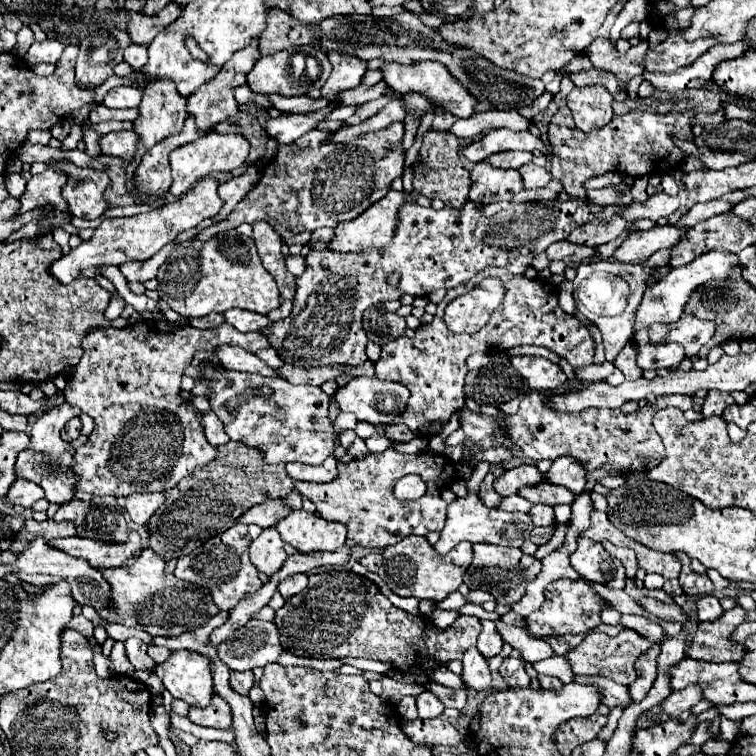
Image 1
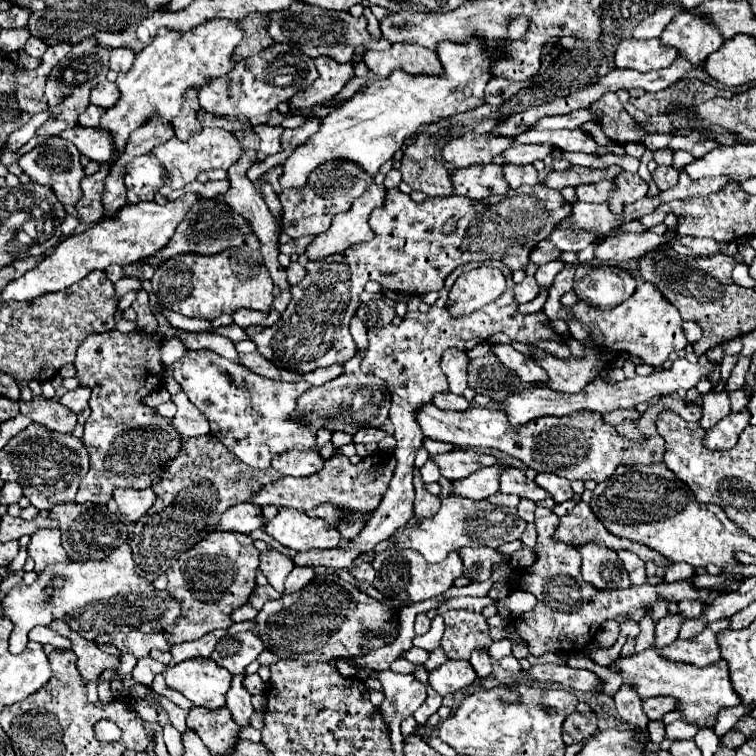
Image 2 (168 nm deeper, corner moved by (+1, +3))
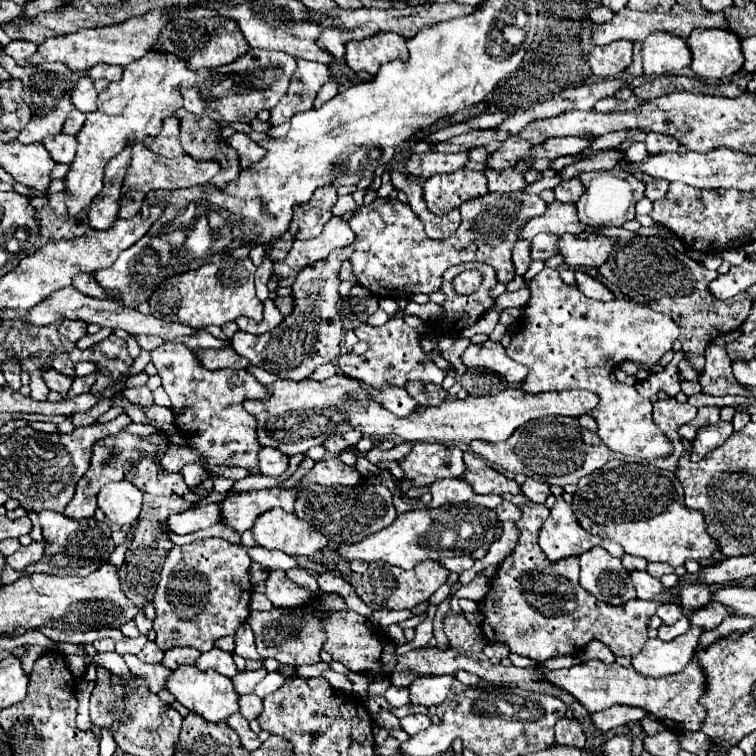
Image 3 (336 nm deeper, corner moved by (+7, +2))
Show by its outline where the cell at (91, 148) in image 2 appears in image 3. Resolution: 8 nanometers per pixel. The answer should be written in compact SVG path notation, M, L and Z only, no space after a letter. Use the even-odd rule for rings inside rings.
M56 134L56 136L46 136L42 140L44 148L48 148L52 160L58 164L68 164L76 156L76 138L66 136L66 134Z

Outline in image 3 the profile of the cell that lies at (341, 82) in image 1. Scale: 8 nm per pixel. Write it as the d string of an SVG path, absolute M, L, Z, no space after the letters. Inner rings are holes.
M298 60L296 64L296 76L292 76L288 92L284 94L280 104L276 104L276 108L270 110L268 124L272 126L288 122L288 118L292 118L296 112L310 110L322 84L330 80L330 70L326 64L308 60Z

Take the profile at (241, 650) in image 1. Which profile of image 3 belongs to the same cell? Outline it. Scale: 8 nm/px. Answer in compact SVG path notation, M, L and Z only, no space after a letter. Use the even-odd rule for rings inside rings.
M214 646L210 652L204 652L204 654L196 660L194 666L200 668L200 670L212 668L212 670L228 676L228 678L232 678L232 676L238 674L238 668L236 668L236 664L234 664L234 660L232 660L232 654L222 652L222 650L216 648L216 646Z

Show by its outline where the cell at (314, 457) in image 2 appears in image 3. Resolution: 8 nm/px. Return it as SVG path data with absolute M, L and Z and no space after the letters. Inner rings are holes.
M262 448L258 456L258 468L264 476L280 476L286 472L288 458L286 454L274 450L274 448Z

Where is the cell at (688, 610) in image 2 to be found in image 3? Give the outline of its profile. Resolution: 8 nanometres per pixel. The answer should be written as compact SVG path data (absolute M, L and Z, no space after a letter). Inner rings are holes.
M662 604L656 610L656 614L662 618L662 624L668 624L668 626L674 624L682 616L682 612L680 612L680 608L676 604Z

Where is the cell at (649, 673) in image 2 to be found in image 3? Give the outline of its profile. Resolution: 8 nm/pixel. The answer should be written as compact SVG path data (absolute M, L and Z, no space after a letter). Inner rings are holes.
M590 660L584 664L574 664L572 668L564 670L548 670L544 666L534 666L542 672L542 680L568 692L574 696L588 712L598 712L604 708L610 708L614 704L626 704L626 706L636 706L644 708L646 712L654 714L664 726L668 726L674 732L682 730L700 730L706 710L700 706L700 694L704 692L704 672L698 666L698 662L692 660L684 672L664 676L664 678L650 678L650 676L640 676L632 668L622 668L618 664L602 664L600 660Z

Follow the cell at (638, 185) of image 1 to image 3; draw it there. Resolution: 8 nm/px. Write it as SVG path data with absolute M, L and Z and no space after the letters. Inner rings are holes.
M633 142L626 151L626 158L632 162L641 162L648 157L645 143Z

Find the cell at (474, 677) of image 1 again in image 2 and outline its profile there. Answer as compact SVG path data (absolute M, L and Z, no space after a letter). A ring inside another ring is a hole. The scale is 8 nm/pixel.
M448 659L444 665L440 665L430 673L430 685L440 695L456 693L458 689L472 685L476 679L478 675L474 675L474 667L470 667L470 661L458 661L458 659L456 661Z

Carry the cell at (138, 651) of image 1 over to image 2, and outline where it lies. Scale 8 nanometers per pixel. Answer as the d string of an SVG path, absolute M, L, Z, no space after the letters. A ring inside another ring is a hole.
M142 657L142 659L138 659L138 663L136 663L134 671L132 671L132 679L134 679L136 683L150 685L152 679L154 679L154 675L162 673L164 669L166 669L166 665L154 661L152 657Z

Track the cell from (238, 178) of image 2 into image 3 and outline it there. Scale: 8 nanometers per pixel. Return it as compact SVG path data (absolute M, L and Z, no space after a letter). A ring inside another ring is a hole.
M184 108L176 110L180 120L180 140L182 148L194 160L216 160L220 172L212 178L212 184L224 188L228 182L236 180L240 174L240 164L236 150L220 138L220 126L208 118L196 118Z

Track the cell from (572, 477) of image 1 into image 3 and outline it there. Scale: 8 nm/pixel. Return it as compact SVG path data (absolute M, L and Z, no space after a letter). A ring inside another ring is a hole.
M526 478L526 482L520 488L522 488L522 494L532 502L546 502L546 498L550 496L550 486L540 484L540 482L532 480L532 478Z

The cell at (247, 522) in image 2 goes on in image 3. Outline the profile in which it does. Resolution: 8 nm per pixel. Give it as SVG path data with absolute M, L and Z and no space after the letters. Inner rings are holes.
M208 504L200 508L190 508L182 514L172 514L168 518L168 530L174 534L190 534L220 522L220 506Z

